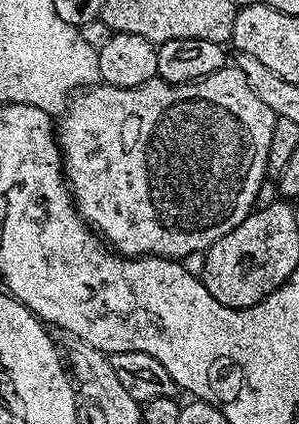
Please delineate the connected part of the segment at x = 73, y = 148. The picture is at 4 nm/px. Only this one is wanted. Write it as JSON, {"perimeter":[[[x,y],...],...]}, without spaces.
{"perimeter":[[[225,67],[221,71],[217,71],[213,75],[209,75],[200,81],[190,81],[187,85],[171,85],[168,81],[147,81],[143,85],[137,87],[117,87],[116,85],[108,85],[99,83],[92,88],[85,88],[82,91],[76,92],[70,99],[70,104],[66,108],[66,112],[62,114],[61,120],[57,125],[57,136],[59,138],[59,151],[61,160],[65,166],[65,176],[71,186],[71,195],[75,199],[76,206],[84,218],[97,230],[100,237],[114,252],[128,258],[138,259],[140,257],[170,257],[172,259],[182,259],[189,255],[190,252],[206,251],[210,245],[217,243],[217,239],[221,239],[221,235],[225,235],[229,231],[233,231],[233,227],[237,227],[245,218],[251,214],[255,208],[254,200],[257,199],[263,181],[268,180],[267,175],[267,160],[269,159],[269,143],[273,143],[273,127],[275,126],[275,113],[265,107],[265,103],[261,101],[253,93],[253,87],[249,85],[249,79],[241,72],[238,67]]]}

